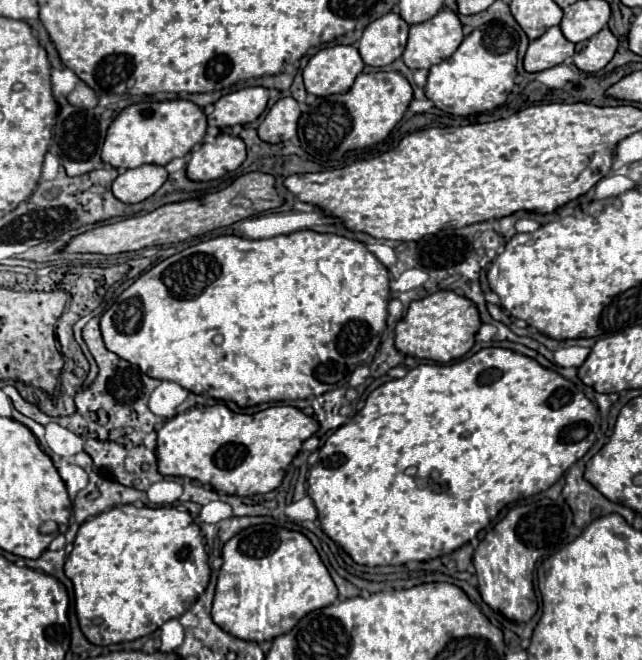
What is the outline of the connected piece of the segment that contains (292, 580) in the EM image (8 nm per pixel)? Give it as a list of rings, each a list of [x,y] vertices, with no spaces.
[[[269,524],[249,526],[225,542],[221,558],[223,566],[219,570],[211,616],[215,624],[219,624],[219,628],[241,640],[253,642],[273,640],[275,636],[287,634],[305,614],[329,606],[337,600],[337,588],[329,570],[325,568],[311,540],[301,532]]]

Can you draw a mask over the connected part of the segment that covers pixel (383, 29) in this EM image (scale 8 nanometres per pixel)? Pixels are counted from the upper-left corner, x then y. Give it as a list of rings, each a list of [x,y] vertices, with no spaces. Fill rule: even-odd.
[[[387,12],[385,16],[373,20],[359,40],[359,54],[369,66],[387,66],[397,60],[407,44],[409,24],[397,14]]]

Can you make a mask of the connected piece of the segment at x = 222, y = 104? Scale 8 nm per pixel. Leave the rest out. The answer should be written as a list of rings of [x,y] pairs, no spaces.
[[[263,86],[241,88],[221,96],[209,114],[209,126],[229,128],[235,124],[249,124],[259,118],[269,100],[269,90]]]

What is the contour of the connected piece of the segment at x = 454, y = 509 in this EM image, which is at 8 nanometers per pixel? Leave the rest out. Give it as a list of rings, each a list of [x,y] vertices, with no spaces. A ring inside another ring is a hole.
[[[483,348],[473,356],[453,362],[453,364],[419,364],[409,370],[399,380],[389,380],[375,388],[363,406],[347,424],[339,426],[319,448],[319,462],[309,470],[309,488],[307,494],[313,498],[315,508],[319,512],[319,522],[325,534],[339,542],[343,550],[357,562],[365,566],[397,566],[407,564],[411,560],[431,560],[445,554],[455,552],[469,540],[473,540],[489,522],[501,512],[503,506],[517,502],[519,498],[533,496],[551,488],[565,470],[575,464],[585,452],[593,446],[595,434],[599,430],[597,424],[597,406],[567,378],[557,374],[555,370],[543,368],[537,360],[517,354],[507,348]],[[407,466],[417,466],[417,476],[405,476]]]

